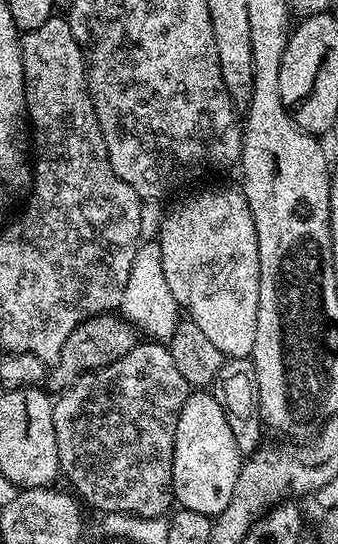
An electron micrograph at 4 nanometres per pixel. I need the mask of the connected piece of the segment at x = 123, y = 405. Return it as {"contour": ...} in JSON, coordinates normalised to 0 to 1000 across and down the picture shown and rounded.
{"contour":[[[411,627],[388,649],[352,656],[352,664],[328,664],[290,682],[263,682],[225,697],[207,711],[166,728],[157,744],[157,772],[163,774],[163,818],[175,818],[175,847],[186,873],[204,879],[204,888],[219,904],[254,926],[266,925],[296,943],[334,941],[340,945],[405,947],[411,952],[470,952],[497,949],[515,930],[512,915],[512,820],[518,818],[518,789],[530,781],[530,759],[541,744],[556,737],[565,713],[550,704],[541,686],[518,671],[497,636],[476,627]]]}

